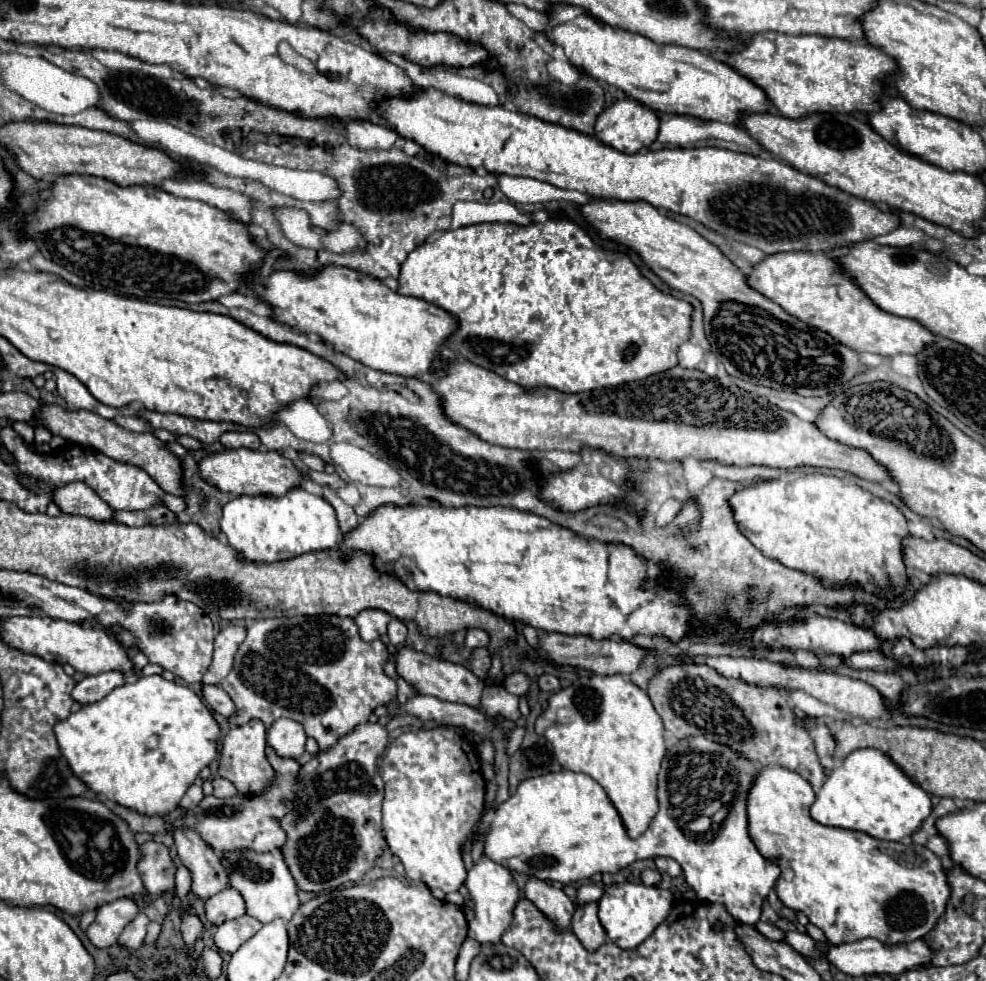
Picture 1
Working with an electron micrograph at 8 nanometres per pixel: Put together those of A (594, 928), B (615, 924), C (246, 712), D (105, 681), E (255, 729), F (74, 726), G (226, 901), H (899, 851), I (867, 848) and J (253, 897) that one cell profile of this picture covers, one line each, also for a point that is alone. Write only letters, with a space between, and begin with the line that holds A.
A
B
C
D
E
F
G
H I
J

